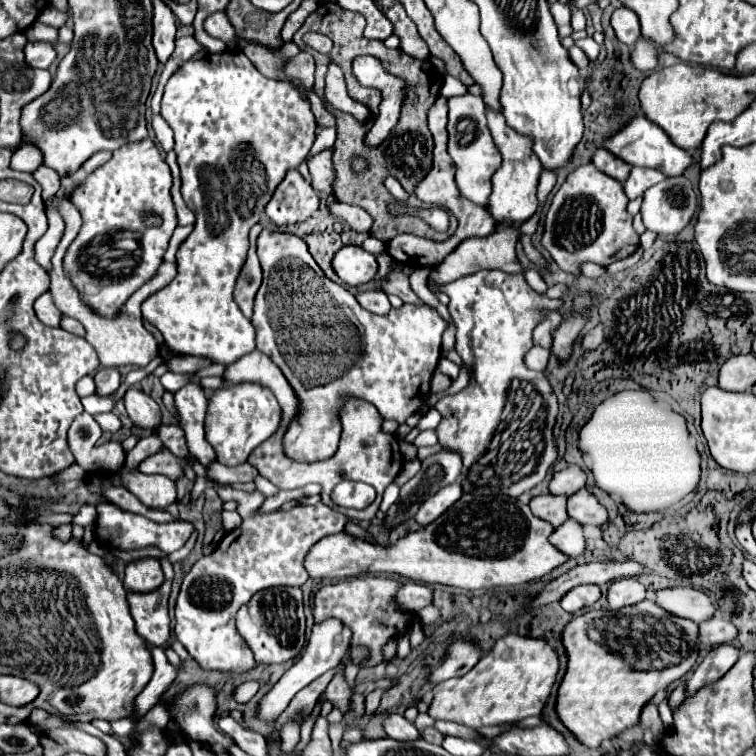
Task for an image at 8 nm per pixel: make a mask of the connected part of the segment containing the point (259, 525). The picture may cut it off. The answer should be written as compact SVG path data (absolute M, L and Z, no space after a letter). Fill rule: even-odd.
M215 483L215 490L223 502L236 499L242 525L234 531L228 531L216 545L214 553L198 559L184 577L176 599L174 631L178 641L188 649L202 669L245 673L257 664L252 651L236 631L236 611L246 605L258 589L272 585L304 585L308 581L308 573L302 565L306 553L322 537L340 533L348 519L324 503L294 507L286 513L272 511L266 515L254 515L254 511L264 503L264 495L260 491L244 493L230 485Z

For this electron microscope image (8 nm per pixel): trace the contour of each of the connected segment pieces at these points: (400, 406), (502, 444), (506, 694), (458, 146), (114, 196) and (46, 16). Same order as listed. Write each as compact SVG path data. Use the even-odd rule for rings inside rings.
M264 229L258 237L258 257L264 271L264 281L254 305L254 329L258 335L256 347L282 369L302 403L298 419L284 435L284 451L290 459L322 461L334 455L342 430L338 411L346 396L370 401L384 419L394 419L398 423L404 423L410 415L424 407L430 397L430 379L440 359L442 333L448 327L436 309L428 305L402 305L384 317L368 313L350 291L338 283L332 283L324 275L308 253L306 243L292 233Z
M478 271L478 273L474 273L474 275L456 279L456 281L452 281L452 283L436 285L436 287L438 287L438 291L442 291L442 293L446 293L446 295L450 297L448 309L450 309L450 315L452 315L452 319L454 319L454 323L456 323L456 329L458 329L458 331L456 331L456 351L458 351L458 355L462 357L464 365L468 365L468 367L472 369L470 385L468 385L466 389L462 389L462 391L458 391L458 393L454 393L454 395L444 395L444 397L440 397L438 403L436 403L436 409L444 415L442 423L440 423L438 429L436 429L436 431L438 431L438 441L440 441L440 445L442 445L444 449L456 451L456 453L462 457L464 467L462 467L462 475L460 475L460 485L462 485L462 491L464 491L464 493L486 493L486 495L498 495L498 493L502 493L502 495L508 495L508 497L520 497L522 493L526 493L526 491L530 491L532 487L536 487L538 483L542 483L544 477L546 477L546 473L548 473L548 469L550 469L550 465L556 461L556 443L554 443L552 429L554 429L554 423L556 423L558 401L556 401L556 395L554 395L550 383L546 381L546 377L544 377L540 371L530 371L530 369L524 367L524 353L532 347L532 329L534 329L536 323L542 319L540 309L544 307L544 309L556 309L556 311L558 311L560 305L562 305L562 301L560 301L560 299L548 299L548 297L542 297L542 295L538 295L536 291L532 291L532 287L526 283L526 279L524 279L522 273L520 273L520 275L510 275L510 273L504 273L504 271ZM514 383L518 383L518 385L530 383L530 385L536 389L536 393L542 397L542 399L540 399L540 407L538 407L538 399L536 399L536 403L534 403L532 399L518 399L518 401L512 403L508 397L510 397L510 391L512 391L512 385L514 385Z
M508 633L500 637L488 653L482 655L482 659L474 665L474 669L470 669L470 673L458 679L448 679L432 689L434 699L430 703L428 715L434 719L468 725L472 729L542 715L558 669L558 653L544 639Z
M460 95L448 99L450 115L448 115L448 153L456 163L456 185L462 193L462 197L474 201L476 205L486 205L490 197L490 177L496 173L498 165L502 163L502 157L498 153L498 147L494 145L494 139L490 137L490 129L486 125L484 115L484 101L480 95Z
M142 139L116 149L112 159L98 167L74 191L72 203L82 213L82 229L64 257L64 267L74 287L84 295L84 301L100 315L116 315L122 301L152 277L162 263L176 229L170 187L170 167L158 153L154 141ZM142 213L158 215L162 223L158 227L146 227Z
M48 5L48 7L40 13L38 21L44 23L44 25L50 25L50 27L54 27L54 29L60 29L62 25L66 25L66 23L70 21L70 13L62 13L62 11L58 11L56 7Z

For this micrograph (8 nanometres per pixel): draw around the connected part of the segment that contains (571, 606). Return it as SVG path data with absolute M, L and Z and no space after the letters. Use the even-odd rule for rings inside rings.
M580 585L574 587L570 593L566 593L566 597L562 597L562 609L568 613L576 613L580 609L586 609L590 605L594 605L600 599L600 587L598 585Z

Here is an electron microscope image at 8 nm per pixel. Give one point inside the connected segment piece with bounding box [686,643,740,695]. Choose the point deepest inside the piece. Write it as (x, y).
(720, 658)

